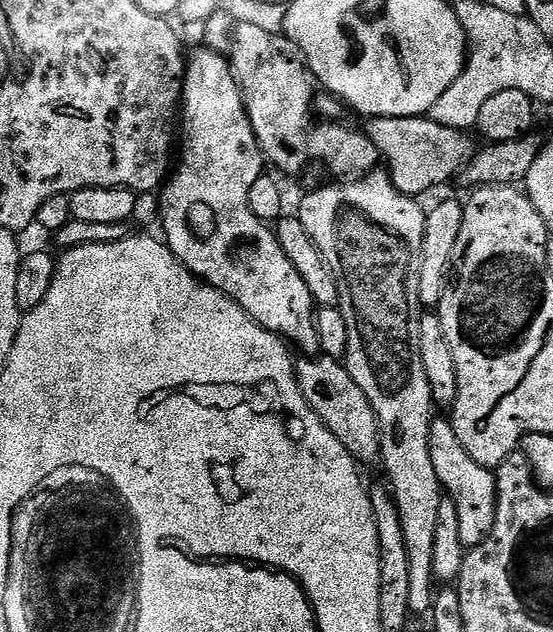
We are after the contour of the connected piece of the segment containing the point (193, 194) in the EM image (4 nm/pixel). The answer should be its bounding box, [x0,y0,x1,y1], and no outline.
[158,49,320,356]

